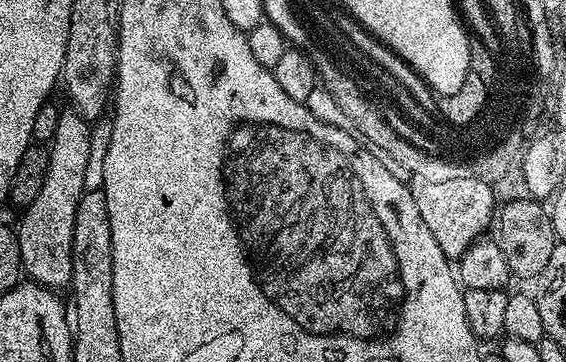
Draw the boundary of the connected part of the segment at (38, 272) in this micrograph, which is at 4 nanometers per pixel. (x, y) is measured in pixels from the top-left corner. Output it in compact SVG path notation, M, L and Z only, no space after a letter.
M62 110L60 124L56 124L56 136L48 143L50 163L48 176L44 176L44 188L40 188L40 196L25 207L23 214L26 215L16 226L23 271L29 281L55 292L65 291L72 280L72 228L76 228L76 204L80 204L87 191L85 176L91 131L91 123L77 110Z

